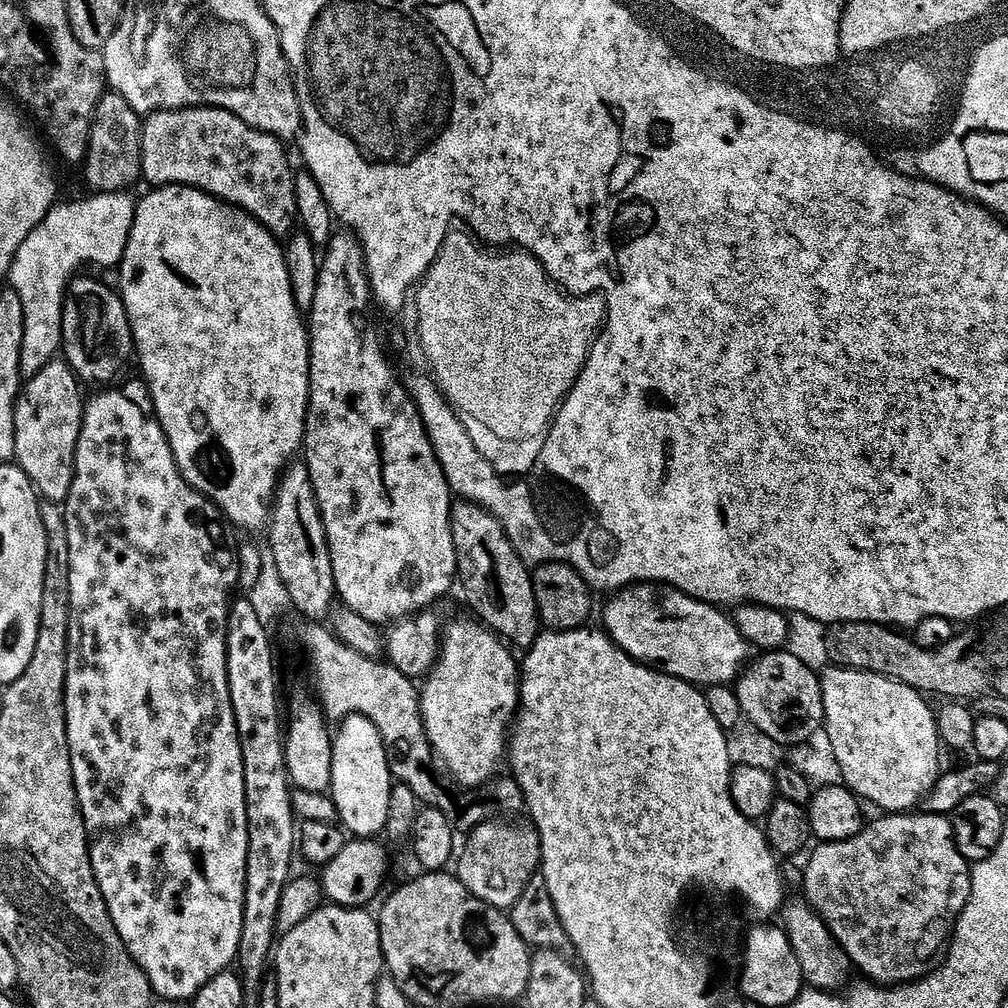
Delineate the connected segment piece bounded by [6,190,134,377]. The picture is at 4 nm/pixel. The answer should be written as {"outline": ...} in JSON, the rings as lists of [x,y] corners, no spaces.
{"outline":[[[124,190],[102,192],[88,194],[85,200],[72,200],[69,204],[57,203],[49,208],[44,219],[25,235],[24,241],[12,256],[12,264],[8,268],[6,279],[22,302],[24,337],[20,343],[20,371],[25,377],[32,376],[61,351],[63,338],[62,297],[73,279],[75,268],[80,268],[83,264],[119,265],[128,241],[128,231],[132,229],[134,200],[133,197],[128,197],[128,194]]]}

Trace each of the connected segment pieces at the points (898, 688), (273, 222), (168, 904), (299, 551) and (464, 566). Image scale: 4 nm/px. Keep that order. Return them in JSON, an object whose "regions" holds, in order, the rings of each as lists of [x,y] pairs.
{"regions":[[[[828,666],[825,672],[819,673],[820,690],[822,692],[822,702],[824,703],[824,723],[823,731],[826,733],[833,746],[833,757],[840,767],[840,775],[843,783],[851,791],[855,792],[861,801],[869,800],[872,804],[877,804],[881,813],[888,814],[893,810],[899,810],[901,813],[908,814],[913,811],[925,799],[928,792],[942,775],[940,768],[940,750],[942,743],[939,732],[936,729],[936,712],[934,708],[927,704],[925,697],[917,689],[910,687],[909,684],[903,684],[900,680],[892,680],[888,676],[880,676],[877,672],[862,672],[859,668],[842,668],[839,666]]],[[[193,107],[190,115],[192,115],[192,136],[186,132],[186,116],[188,116],[187,109],[170,109],[168,111],[153,112],[147,119],[143,121],[140,130],[140,174],[146,181],[149,180],[149,185],[163,186],[165,184],[187,184],[189,188],[201,188],[204,192],[209,192],[211,196],[215,196],[218,200],[226,200],[229,204],[233,204],[236,208],[241,208],[244,212],[248,213],[261,224],[263,228],[268,229],[273,236],[277,238],[284,238],[293,231],[292,220],[294,224],[294,217],[297,215],[296,210],[296,195],[292,189],[293,173],[288,172],[289,157],[286,155],[285,145],[279,144],[273,137],[274,135],[267,132],[260,132],[258,129],[252,128],[246,122],[240,120],[234,113],[230,113],[225,108],[212,108],[212,107]]],[[[109,387],[107,390],[100,390],[96,397],[87,401],[84,418],[80,421],[80,433],[76,442],[75,464],[73,466],[72,485],[70,492],[62,505],[64,521],[66,522],[66,534],[68,535],[68,549],[70,550],[70,566],[68,567],[68,665],[64,671],[64,717],[66,718],[66,734],[68,735],[68,745],[70,746],[70,758],[72,759],[72,773],[76,783],[76,797],[80,803],[80,816],[84,820],[84,831],[88,834],[90,845],[90,855],[92,857],[92,873],[96,875],[96,884],[100,887],[102,898],[108,907],[110,918],[122,938],[123,944],[127,948],[135,964],[146,974],[147,980],[151,984],[153,993],[159,999],[188,1002],[195,997],[196,993],[204,987],[207,980],[212,980],[220,972],[229,967],[232,959],[237,959],[240,951],[240,935],[243,928],[243,906],[244,906],[244,884],[247,862],[247,818],[246,800],[244,794],[244,759],[240,750],[240,739],[238,730],[234,722],[234,710],[230,702],[230,690],[228,689],[228,671],[226,670],[226,640],[228,638],[228,612],[230,607],[230,597],[228,591],[232,588],[232,583],[238,578],[238,556],[228,549],[228,544],[224,541],[223,523],[216,524],[218,520],[218,509],[211,503],[208,497],[200,492],[195,492],[181,478],[180,471],[176,466],[172,451],[168,445],[168,439],[164,437],[164,431],[160,429],[160,424],[146,411],[146,400],[143,395],[139,396],[136,392],[119,392],[118,389]]],[[[300,462],[291,464],[287,465],[275,489],[274,503],[270,508],[270,523],[266,528],[268,544],[272,547],[270,560],[289,591],[291,607],[297,608],[302,615],[309,616],[309,621],[320,622],[327,617],[334,603],[336,583],[332,577],[328,542],[324,537],[324,524],[320,521],[320,508],[317,507],[316,497],[312,493],[308,469]]],[[[453,503],[450,519],[456,551],[456,576],[458,584],[464,587],[469,606],[505,641],[516,643],[521,650],[530,648],[542,628],[536,614],[532,578],[529,569],[524,569],[525,561],[512,549],[504,527],[487,507],[476,503]]]]}

